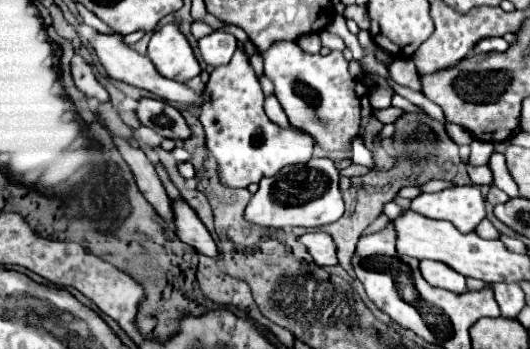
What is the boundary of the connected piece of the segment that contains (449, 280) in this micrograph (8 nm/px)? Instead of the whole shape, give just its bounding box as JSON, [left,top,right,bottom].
[419,259,465,293]

